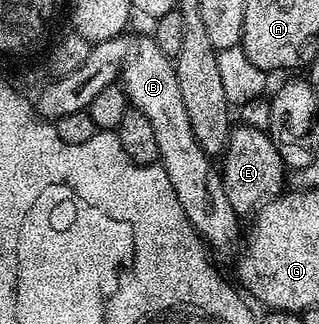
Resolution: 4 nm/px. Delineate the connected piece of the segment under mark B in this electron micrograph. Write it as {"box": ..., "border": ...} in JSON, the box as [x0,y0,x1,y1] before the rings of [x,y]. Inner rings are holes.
{"box":[121,36,240,252],"border":[[[148,36],[141,41],[138,40],[134,55],[124,71],[121,72],[121,83],[124,92],[128,96],[131,107],[139,110],[151,122],[154,131],[154,138],[157,139],[159,150],[159,164],[166,170],[167,177],[170,178],[170,184],[175,190],[179,205],[182,206],[186,218],[194,226],[199,235],[206,241],[209,249],[224,252],[234,243],[240,232],[240,217],[237,215],[230,200],[226,196],[223,177],[219,171],[212,166],[213,161],[208,157],[194,138],[190,127],[190,120],[187,117],[186,106],[183,105],[182,92],[178,87],[176,68],[171,57],[162,54],[153,37]]]}

